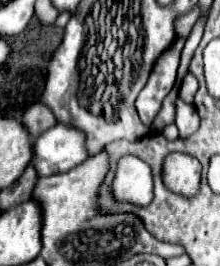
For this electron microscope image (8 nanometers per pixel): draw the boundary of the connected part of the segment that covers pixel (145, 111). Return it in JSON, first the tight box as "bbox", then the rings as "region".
{"bbox":[136,39,186,127],"region":[[[176,39],[158,57],[146,87],[138,95],[136,109],[138,109],[138,115],[140,115],[140,119],[146,127],[152,125],[154,117],[158,115],[158,111],[162,107],[164,97],[172,91],[172,87],[176,83],[176,71],[178,71],[178,65],[180,65],[180,53],[182,53],[184,43],[186,43],[186,39]]]}

